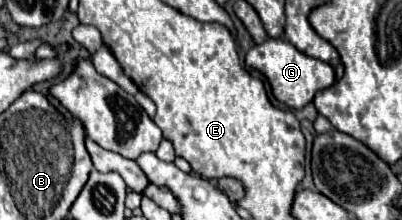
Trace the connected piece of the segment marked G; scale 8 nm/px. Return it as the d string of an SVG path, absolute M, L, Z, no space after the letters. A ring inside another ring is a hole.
M267 38L263 44L253 46L247 52L245 62L247 62L247 66L259 70L267 78L271 92L279 102L283 102L295 110L309 104L319 90L325 90L335 84L335 68L329 62L311 58L281 38Z

